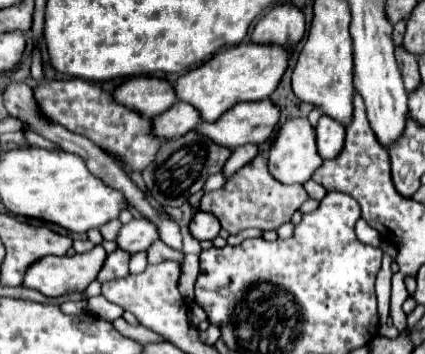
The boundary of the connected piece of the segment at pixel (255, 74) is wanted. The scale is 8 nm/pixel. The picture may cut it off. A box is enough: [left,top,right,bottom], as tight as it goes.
[176,42,292,122]

